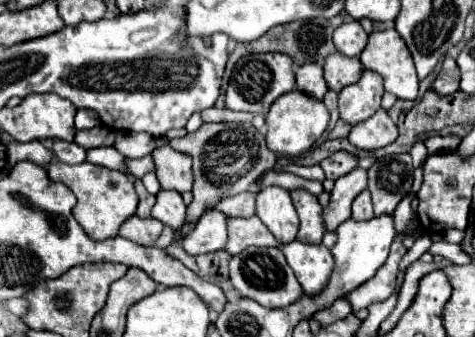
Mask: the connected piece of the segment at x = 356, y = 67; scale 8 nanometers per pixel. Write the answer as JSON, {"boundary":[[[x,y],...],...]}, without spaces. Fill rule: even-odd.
{"boundary":[[[334,53],[326,57],[324,63],[324,79],[330,89],[342,91],[344,87],[356,83],[362,75],[364,67],[360,65],[358,57],[346,57],[342,53]]]}

